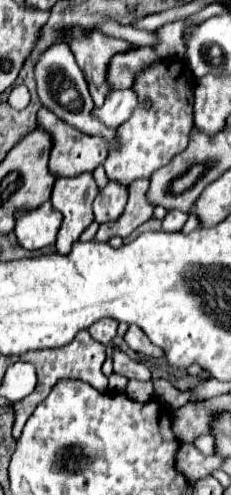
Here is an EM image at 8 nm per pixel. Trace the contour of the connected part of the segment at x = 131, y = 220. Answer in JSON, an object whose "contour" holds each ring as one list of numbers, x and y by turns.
{"contour":[[135,180,129,184,129,202,125,212,115,222,105,222,99,226,99,232,95,236,97,242,107,242,113,236,127,238,137,226,153,216,153,204,149,204,145,198,147,186,149,180]]}

